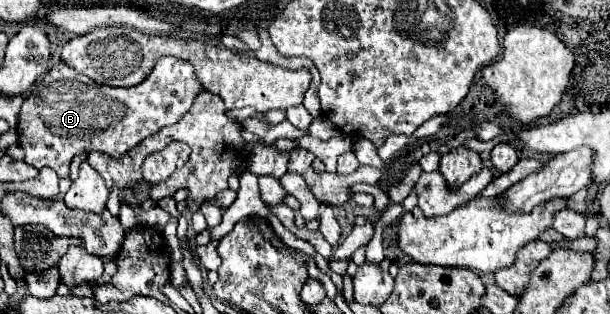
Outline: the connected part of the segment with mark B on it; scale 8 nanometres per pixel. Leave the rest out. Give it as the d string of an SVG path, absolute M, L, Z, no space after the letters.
M161 57L155 69L149 73L149 77L131 89L107 87L99 83L95 89L95 81L77 73L69 65L63 65L63 61L59 61L43 79L35 83L33 91L25 97L21 107L17 133L19 133L19 145L25 149L25 163L29 163L35 169L51 167L59 177L67 177L69 165L75 155L99 151L103 155L109 155L111 159L119 159L123 157L123 153L139 145L139 141L151 137L155 131L177 123L183 117L183 113L191 109L195 97L201 91L203 85L199 85L199 79L195 77L191 63L175 57Z

